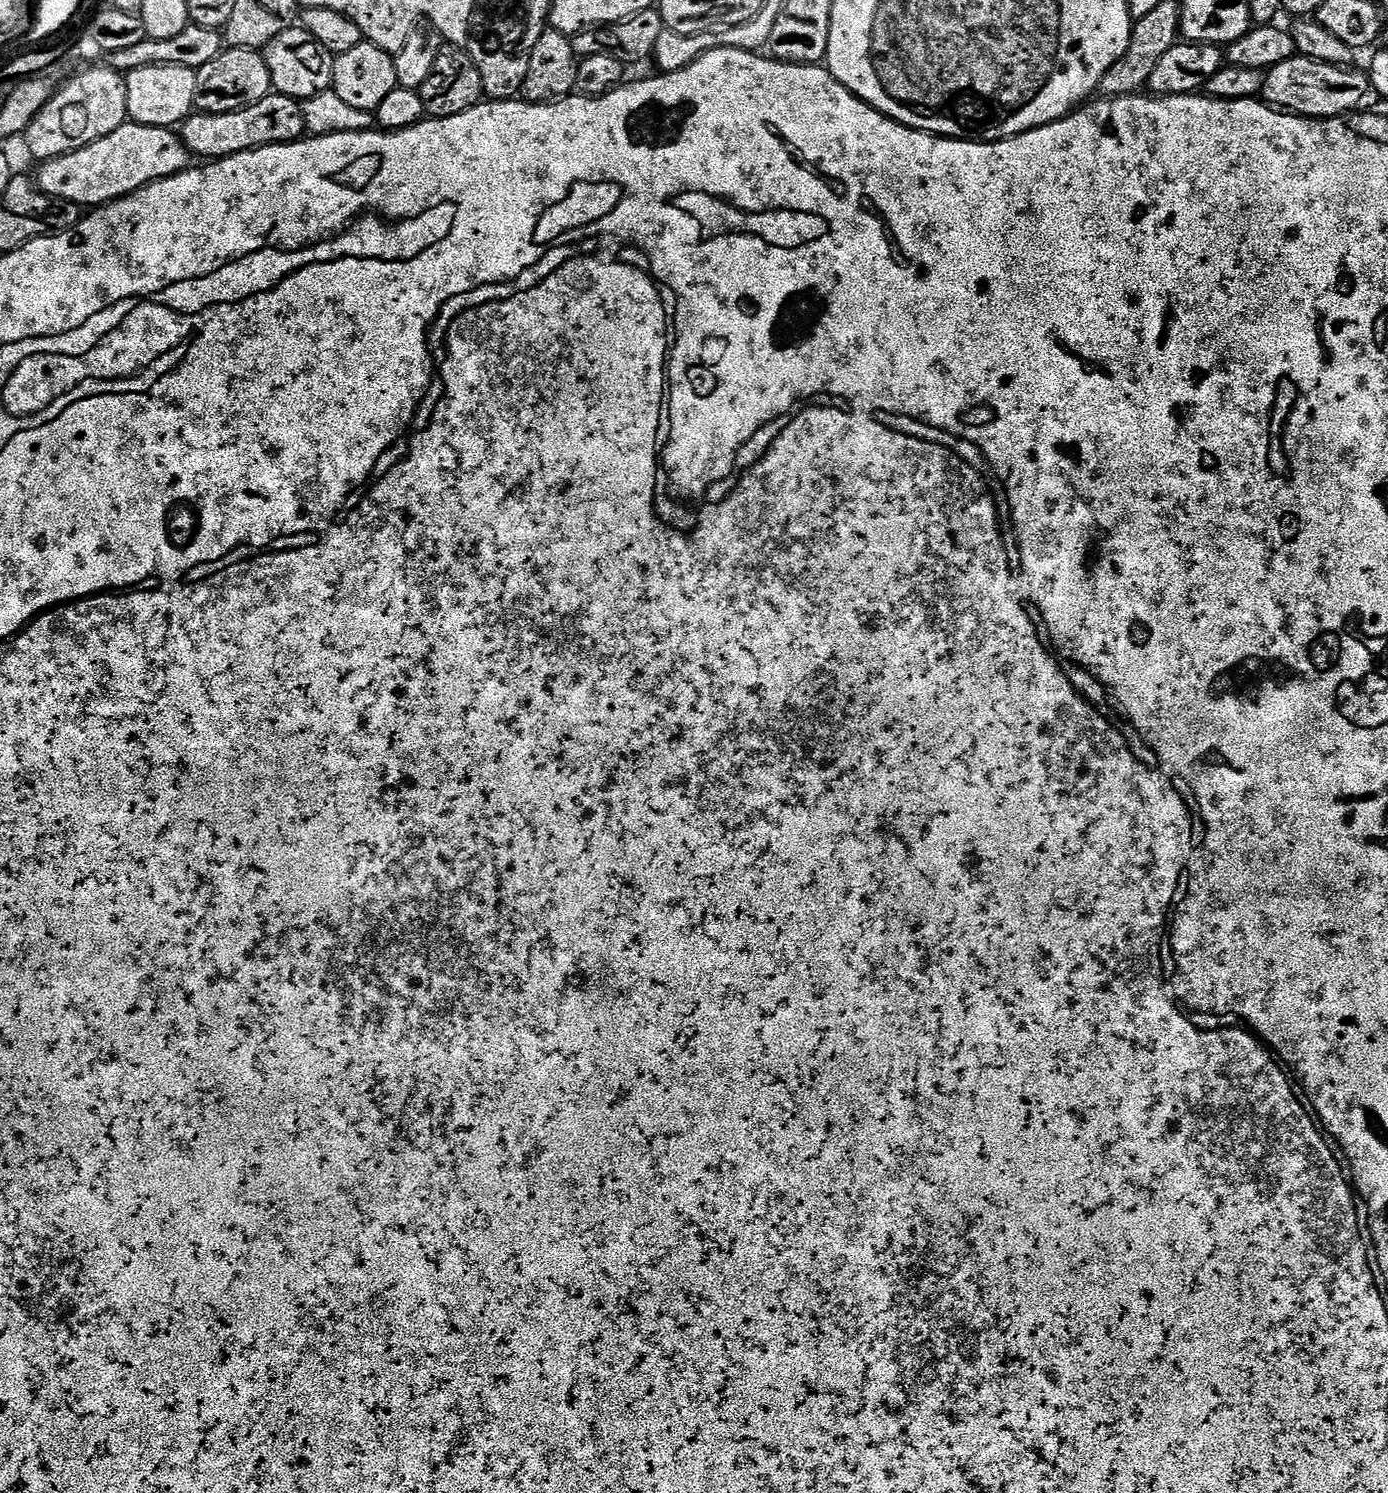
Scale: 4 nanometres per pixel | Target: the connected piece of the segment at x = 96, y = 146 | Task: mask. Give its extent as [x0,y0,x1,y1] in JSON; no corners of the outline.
[34,122,190,206]

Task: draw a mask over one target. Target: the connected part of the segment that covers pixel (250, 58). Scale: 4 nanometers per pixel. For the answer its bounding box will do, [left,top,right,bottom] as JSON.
[194,46,272,114]

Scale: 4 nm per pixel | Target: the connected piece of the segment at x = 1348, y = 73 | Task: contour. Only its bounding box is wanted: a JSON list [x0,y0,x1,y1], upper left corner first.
[1263,54,1370,118]

